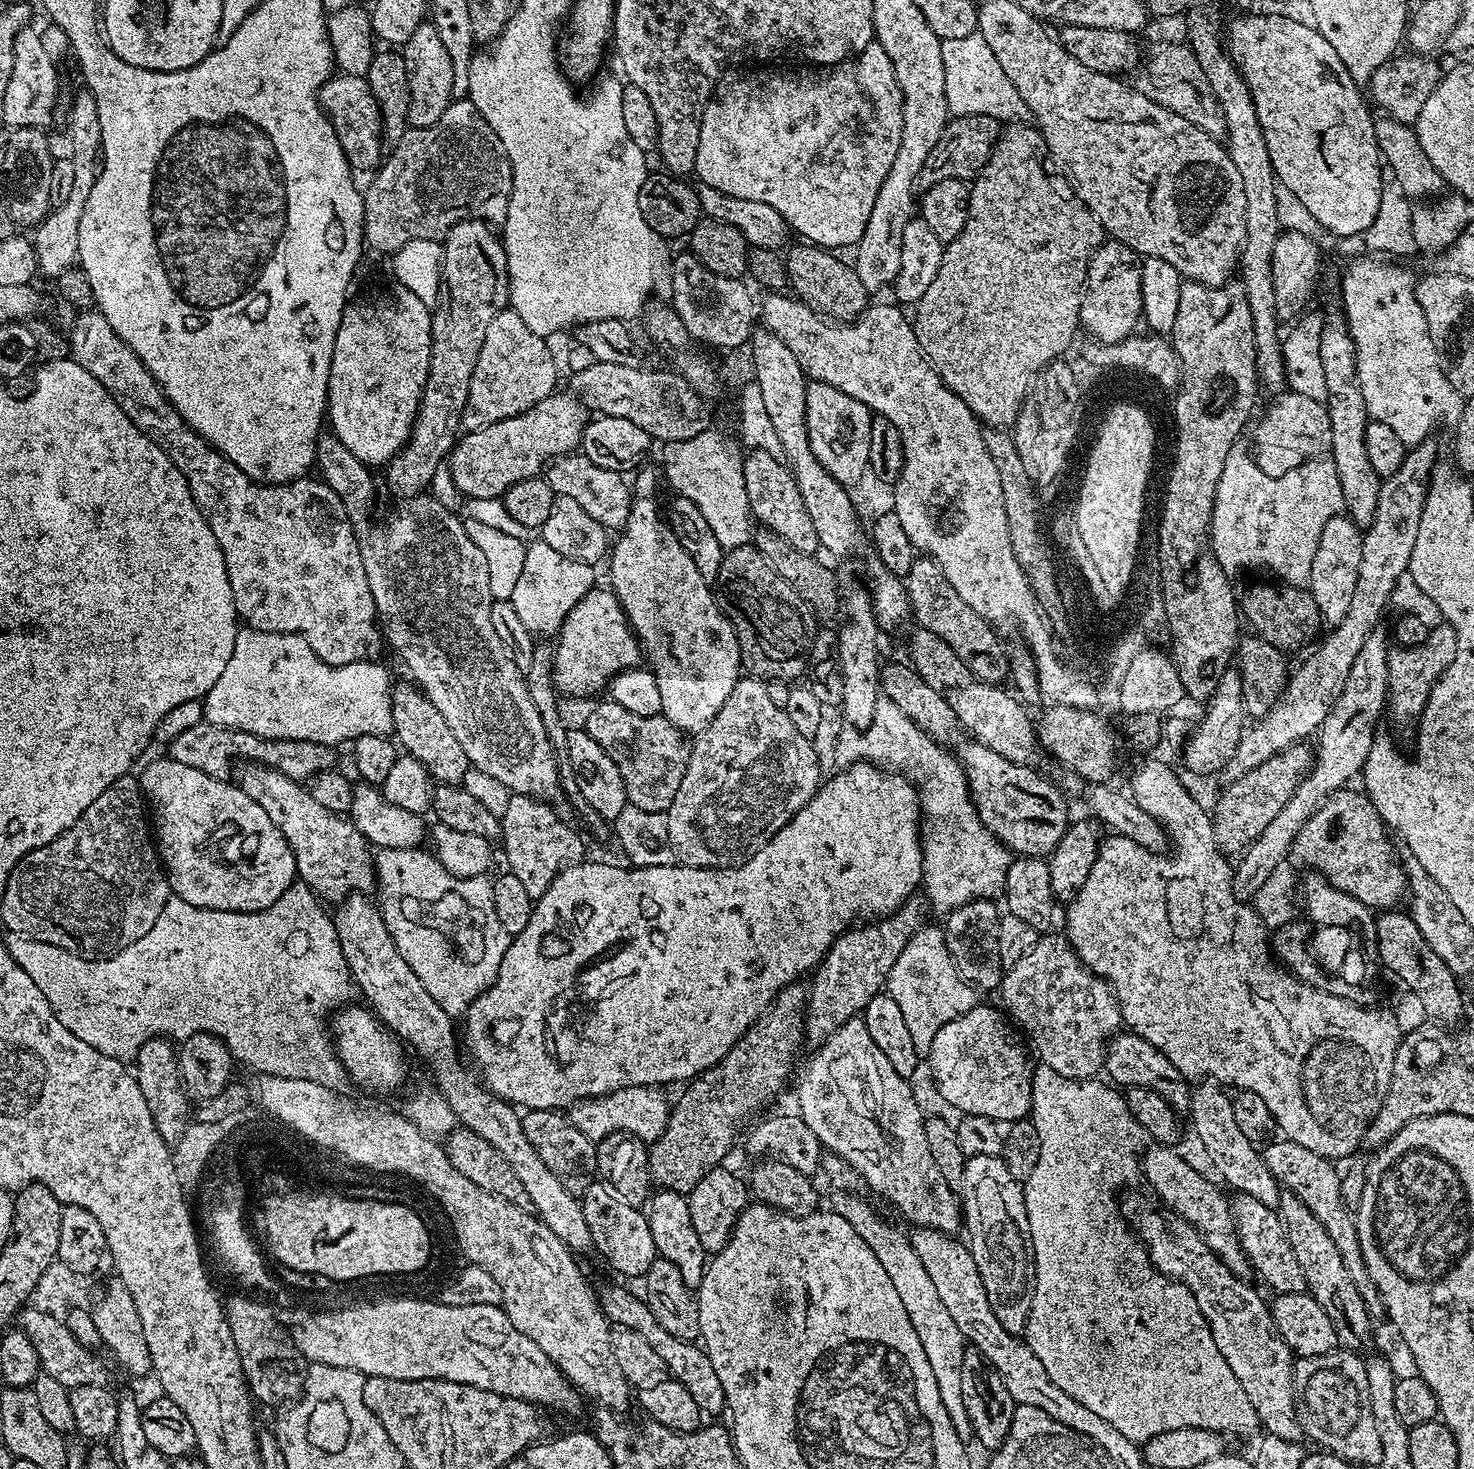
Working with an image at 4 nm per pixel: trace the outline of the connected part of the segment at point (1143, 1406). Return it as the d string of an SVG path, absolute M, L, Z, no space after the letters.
M1040 1064L1032 1073L1030 1119L1034 1130L1038 1130L1040 1149L1038 1150L1038 1166L1034 1166L1027 1180L1023 1181L1026 1218L1030 1218L1030 1238L1036 1259L1036 1289L1026 1329L1026 1339L1030 1350L1034 1350L1035 1356L1042 1361L1042 1366L1046 1369L1046 1374L1050 1374L1050 1382L1054 1382L1054 1386L1066 1390L1066 1394L1070 1394L1074 1402L1082 1406L1090 1406L1094 1414L1106 1418L1115 1429L1124 1433L1153 1434L1178 1430L1179 1427L1202 1427L1221 1434L1233 1432L1236 1436L1248 1436L1255 1428L1258 1428L1256 1411L1254 1406L1250 1406L1250 1398L1246 1398L1246 1390L1238 1386L1238 1378L1234 1378L1234 1370L1226 1366L1226 1358L1222 1358L1218 1346L1214 1346L1212 1331L1208 1329L1202 1310L1198 1310L1198 1302L1194 1294L1179 1280L1170 1280L1161 1272L1156 1271L1152 1259L1148 1256L1147 1248L1122 1215L1118 1196L1116 1200L1116 1191L1126 1187L1127 1184L1134 1183L1136 1179L1138 1181L1141 1179L1142 1153L1150 1139L1138 1122L1138 1118L1134 1118L1134 1114L1130 1112L1125 1093L1119 1087L1101 1080L1100 1078L1090 1080L1062 1078L1058 1070L1050 1070L1050 1066L1045 1064Z

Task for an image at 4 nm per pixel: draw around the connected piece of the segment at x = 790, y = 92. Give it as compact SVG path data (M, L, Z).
M873 42L865 46L857 56L853 56L847 60L842 61L841 64L831 65L830 71L828 70L804 70L808 72L740 72L744 70L732 70L727 74L720 77L719 84L716 85L716 91L713 92L711 100L708 105L704 107L702 114L702 122L700 123L700 133L698 134L698 158L696 159L695 175L700 184L706 186L714 186L714 190L722 190L722 194L733 196L734 198L744 198L751 201L766 202L767 205L772 206L774 210L778 210L783 218L788 223L789 229L793 233L796 232L797 237L803 238L807 243L817 245L821 248L829 250L841 250L840 248L851 249L857 245L862 238L863 231L866 230L866 224L870 221L871 210L874 209L875 199L878 198L879 187L882 186L883 180L886 178L890 171L890 166L893 165L895 155L898 154L898 146L902 142L902 120L903 120L903 96L899 90L899 84L895 80L894 67L891 65L890 58L887 57L886 52L880 44Z

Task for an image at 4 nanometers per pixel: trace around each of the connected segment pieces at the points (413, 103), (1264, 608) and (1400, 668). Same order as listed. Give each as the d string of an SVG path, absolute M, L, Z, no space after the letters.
M423 22L414 34L402 45L402 55L408 67L410 106L408 122L411 127L434 126L442 114L452 105L454 90L454 67L445 44L438 36L438 30L431 22Z
M1271 582L1272 584L1252 584L1245 592L1241 591L1238 596L1238 603L1243 616L1255 635L1262 637L1270 646L1279 648L1285 654L1293 654L1299 650L1303 644L1308 644L1320 632L1322 627L1322 617L1319 612L1318 604L1312 593L1304 586L1297 586L1292 582Z
M1447 626L1433 627L1429 631L1426 642L1413 648L1393 647L1389 651L1389 686L1387 711L1396 724L1415 725L1428 701L1428 695L1433 686L1440 681L1440 676L1454 662L1456 653L1456 633Z

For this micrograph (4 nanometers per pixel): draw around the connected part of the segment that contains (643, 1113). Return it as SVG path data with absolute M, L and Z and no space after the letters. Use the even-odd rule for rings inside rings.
M643 1084L630 1086L622 1090L614 1090L605 1096L594 1096L586 1100L579 1100L567 1109L566 1115L586 1138L594 1142L606 1138L615 1132L629 1132L639 1140L651 1142L661 1136L666 1130L666 1122L670 1111L670 1100L663 1096L661 1089L656 1086Z

